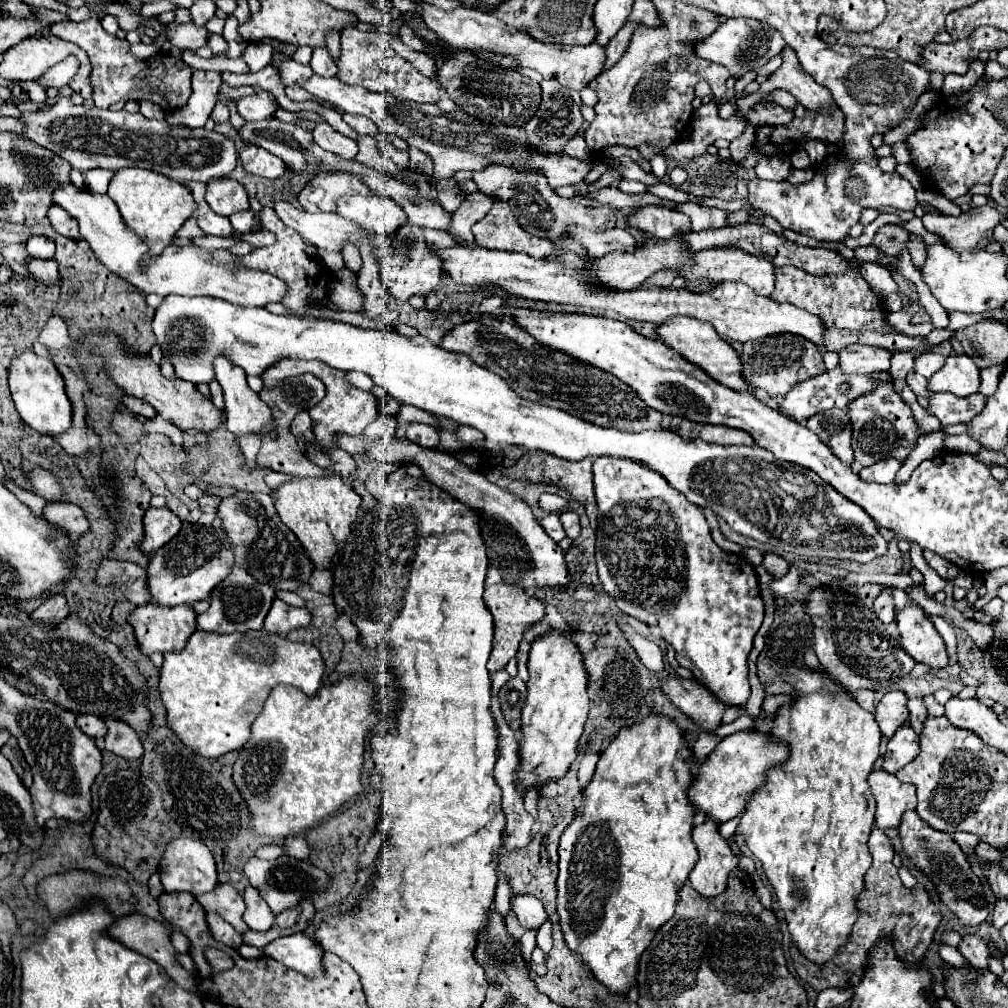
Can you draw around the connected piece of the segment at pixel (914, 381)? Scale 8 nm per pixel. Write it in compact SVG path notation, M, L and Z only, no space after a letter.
M909 371L909 373L907 373L907 385L911 387L911 391L913 391L915 395L921 395L921 397L929 397L929 395L931 395L931 393L927 391L927 379L921 377L921 375L917 375L915 371Z

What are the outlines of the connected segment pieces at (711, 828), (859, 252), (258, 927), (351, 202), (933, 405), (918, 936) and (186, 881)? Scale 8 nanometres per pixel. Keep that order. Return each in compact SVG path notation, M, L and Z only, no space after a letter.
M707 819L693 829L693 843L699 861L689 875L689 883L705 897L721 895L727 889L727 875L737 867L737 857L731 853L727 841L719 835L717 825Z
M873 245L855 249L855 255L857 255L859 259L863 259L863 261L877 261L877 257L881 257L881 253L877 251L877 247L873 247Z
M247 887L243 891L243 901L245 901L243 921L249 925L249 929L253 929L253 931L267 931L273 925L275 915L269 911L269 907L261 899L259 891L255 887Z
M377 195L341 197L337 201L337 213L381 235L393 235L401 225L407 223L407 215L401 205L397 205L393 199Z
M933 393L929 399L927 411L941 421L941 425L957 425L967 423L973 415L981 413L985 407L985 395L975 393L965 399L955 397L953 393Z
M873 829L869 837L869 851L873 857L873 865L865 875L865 891L857 897L857 923L851 929L849 939L837 949L835 957L823 965L809 961L799 953L795 945L791 945L791 957L797 975L811 985L817 993L827 989L827 987L839 987L839 989L851 989L859 985L865 969L867 969L867 957L871 949L881 941L881 939L891 939L895 943L895 955L901 959L905 965L915 965L923 959L923 953L927 951L933 933L941 921L939 909L933 905L929 895L921 885L915 889L903 887L895 865L891 863L893 859L893 847L891 841L885 837L881 829Z
M179 837L169 843L159 873L167 893L189 891L197 897L217 885L215 859L211 851L201 841L189 837Z

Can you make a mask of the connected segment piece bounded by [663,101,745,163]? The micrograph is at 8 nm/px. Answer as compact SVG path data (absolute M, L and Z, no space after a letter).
M715 101L693 111L691 123L693 123L693 133L689 139L683 139L683 141L677 139L677 143L663 149L663 155L667 157L667 161L671 161L671 159L677 163L691 161L691 159L707 153L707 147L713 145L717 139L733 141L745 129L743 117L721 119L717 115L717 103Z

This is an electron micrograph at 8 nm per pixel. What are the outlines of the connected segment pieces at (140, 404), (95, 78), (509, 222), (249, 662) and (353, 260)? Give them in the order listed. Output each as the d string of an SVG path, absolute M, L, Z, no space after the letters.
M123 397L123 405L127 407L127 411L131 411L131 413L135 413L135 415L141 415L141 417L145 417L145 419L153 419L155 415L157 415L157 411L153 409L153 405L149 405L149 403L145 403L145 401L141 401L141 399L135 399L135 397Z
M87 19L87 21L79 21L79 23L59 21L59 23L51 25L51 33L65 41L77 43L89 55L89 61L93 67L89 81L91 81L91 89L93 89L95 107L107 109L109 105L113 105L117 101L129 101L129 99L157 103L163 111L173 111L177 107L187 105L187 99L191 95L193 69L187 63L183 63L183 59L161 52L147 59L135 59L129 53L131 45L125 39L121 41L115 35L109 35L97 19Z
M495 201L493 209L473 225L473 235L479 247L501 249L511 253L527 253L535 259L547 259L553 255L553 243L533 237L521 231L513 211L505 201Z
M197 629L181 653L165 653L163 667L159 677L159 691L163 705L167 709L167 725L195 753L203 757L221 757L229 751L241 749L251 737L251 725L257 715L263 711L263 703L269 697L269 691L279 685L299 687L305 695L315 695L321 687L325 673L325 661L313 645L293 643L285 637L267 631L247 631L247 633L205 633Z
M347 243L344 247L342 255L345 262L345 267L357 274L362 266L362 259L359 249L353 244Z

